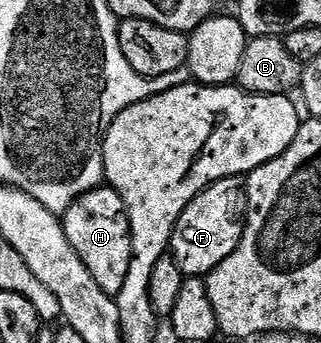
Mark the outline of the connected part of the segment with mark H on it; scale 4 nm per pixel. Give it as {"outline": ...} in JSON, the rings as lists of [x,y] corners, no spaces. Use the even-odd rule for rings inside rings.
{"outline":[[[100,186],[91,192],[87,192],[79,200],[74,200],[71,207],[62,213],[61,223],[69,242],[75,253],[85,262],[89,274],[113,298],[118,297],[121,286],[125,286],[125,274],[129,274],[129,262],[131,261],[131,223],[127,220],[127,210],[123,206],[123,200],[110,186]]]}

